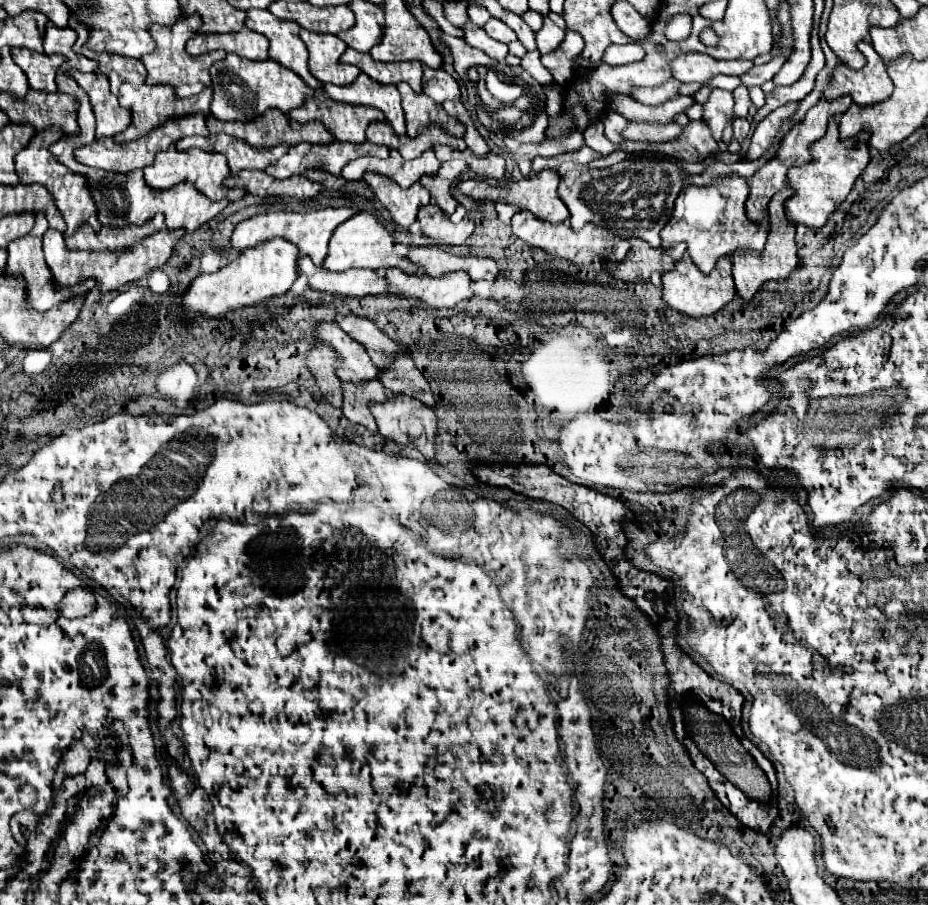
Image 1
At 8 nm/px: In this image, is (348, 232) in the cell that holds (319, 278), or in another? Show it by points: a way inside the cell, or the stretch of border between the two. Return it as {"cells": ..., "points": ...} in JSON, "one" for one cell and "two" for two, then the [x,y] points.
{"cells":"two","points":[[322,265],[326,270],[336,272],[343,272],[352,268],[372,269],[380,271]]}

